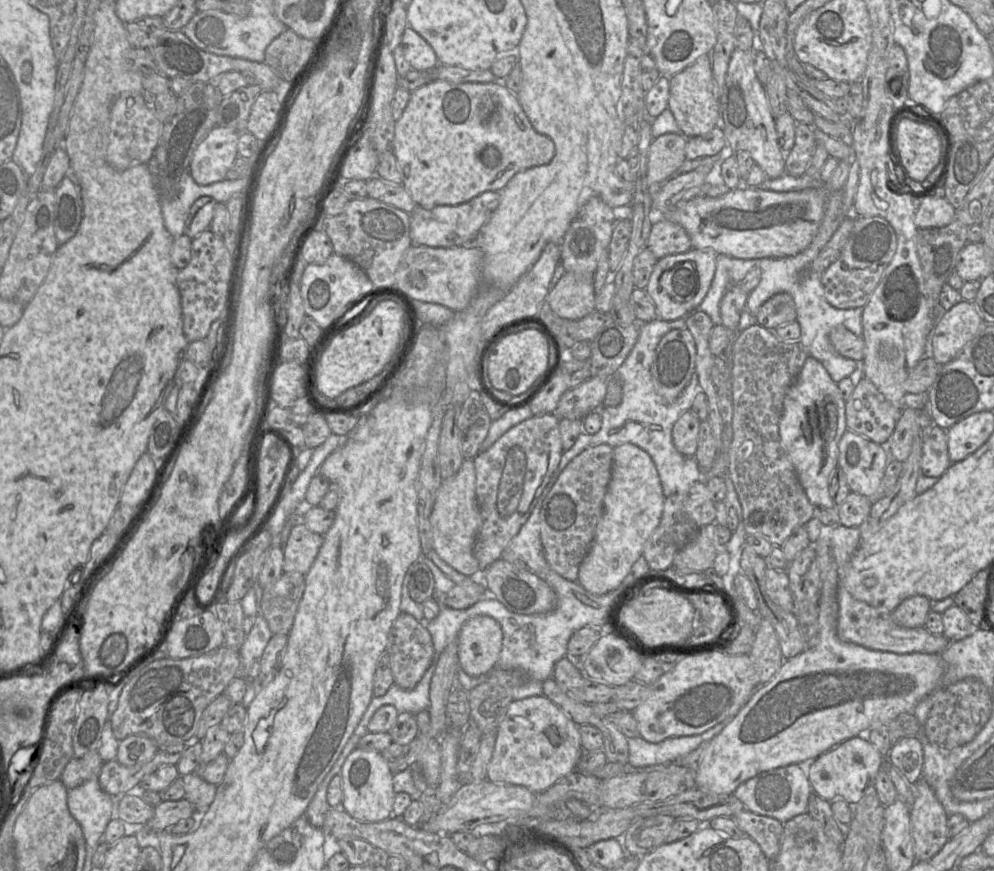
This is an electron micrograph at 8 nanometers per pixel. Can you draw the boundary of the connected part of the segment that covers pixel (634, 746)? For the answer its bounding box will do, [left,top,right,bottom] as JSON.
[628,720,731,768]

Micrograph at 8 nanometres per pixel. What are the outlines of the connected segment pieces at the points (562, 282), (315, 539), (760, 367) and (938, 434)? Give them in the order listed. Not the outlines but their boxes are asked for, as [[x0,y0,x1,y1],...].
[[546,271,595,320],[283,522,323,574],[711,323,815,547],[921,425,952,478]]

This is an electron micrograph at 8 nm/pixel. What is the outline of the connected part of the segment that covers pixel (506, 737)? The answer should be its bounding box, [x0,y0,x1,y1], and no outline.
[488,695,583,794]

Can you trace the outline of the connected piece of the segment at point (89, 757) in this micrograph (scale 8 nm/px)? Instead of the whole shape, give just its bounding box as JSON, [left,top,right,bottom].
[60,751,103,790]

